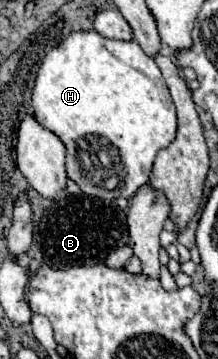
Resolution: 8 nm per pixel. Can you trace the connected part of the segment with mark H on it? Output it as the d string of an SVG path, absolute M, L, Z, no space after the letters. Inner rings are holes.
M95 30L71 32L59 46L49 50L37 72L31 106L35 110L35 120L57 134L67 146L69 178L79 184L81 192L107 200L119 196L131 198L135 190L149 180L155 154L167 148L177 134L175 106L155 60L147 56L137 42L109 40ZM101 154L111 156L113 164L109 168L103 166Z

